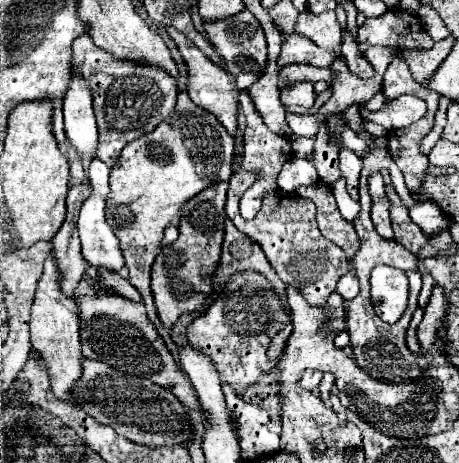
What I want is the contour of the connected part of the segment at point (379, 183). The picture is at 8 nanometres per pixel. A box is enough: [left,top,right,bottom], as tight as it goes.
[368,172,384,198]

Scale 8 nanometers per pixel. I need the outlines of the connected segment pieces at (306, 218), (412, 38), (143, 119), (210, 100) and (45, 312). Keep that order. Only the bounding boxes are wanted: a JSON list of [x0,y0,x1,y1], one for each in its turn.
[[226,170,348,306],[356,10,432,54],[72,34,176,166],[166,28,238,134],[30,256,82,400]]

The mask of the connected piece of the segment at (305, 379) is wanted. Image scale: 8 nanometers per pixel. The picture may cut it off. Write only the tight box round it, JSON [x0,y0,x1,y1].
[300,370,324,390]

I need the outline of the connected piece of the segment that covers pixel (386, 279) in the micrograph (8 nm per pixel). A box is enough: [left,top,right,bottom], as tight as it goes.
[370,266,408,324]

